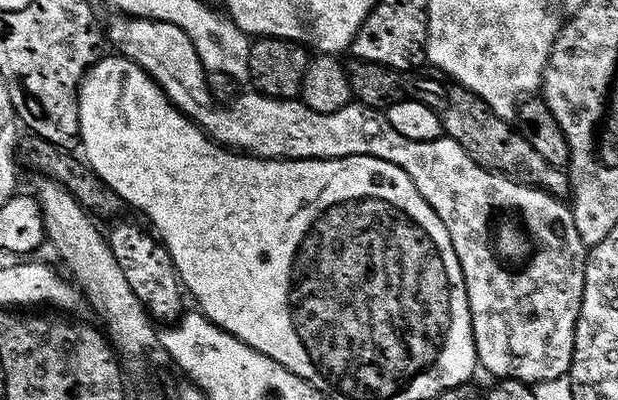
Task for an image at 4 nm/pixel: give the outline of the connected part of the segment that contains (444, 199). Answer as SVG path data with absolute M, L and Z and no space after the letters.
M114 16L114 19L110 22L110 30L108 26L108 42L111 42L114 46L118 46L117 53L121 57L132 60L137 66L147 70L153 82L166 93L166 99L179 112L185 114L195 126L202 129L212 141L217 142L219 146L225 146L231 151L248 154L255 158L343 158L344 156L376 156L380 160L384 160L388 164L396 164L396 168L408 172L408 180L412 180L412 184L416 184L416 192L420 192L420 196L424 196L424 200L428 200L432 212L436 212L436 216L440 216L444 228L448 228L448 236L452 240L452 248L456 252L456 260L460 260L462 279L466 285L466 295L468 296L468 304L470 305L472 336L474 337L478 366L481 369L486 369L490 374L495 374L493 376L495 379L515 378L527 384L556 380L557 377L562 375L569 375L570 365L572 364L572 352L574 351L574 329L576 328L576 320L578 319L580 304L584 296L584 272L586 271L588 248L580 240L580 232L576 232L576 224L574 223L574 217L572 216L569 205L564 204L561 197L549 194L546 190L538 190L535 186L525 186L522 182L515 182L513 178L507 178L505 174L498 174L494 170L484 169L480 164L476 164L471 160L470 154L464 152L464 148L460 148L460 144L451 138L439 136L432 140L424 140L423 142L408 140L408 136L400 136L400 132L396 132L396 128L392 128L392 124L386 119L383 111L376 110L372 106L349 104L340 108L339 111L325 114L324 112L316 112L312 108L306 107L301 100L267 98L266 95L257 92L249 92L250 94L246 94L246 92L239 93L237 98L225 104L215 102L206 83L207 69L202 65L200 56L196 56L196 48L192 44L192 40L188 40L186 33L180 28L176 28L176 24L168 24L167 22L152 20L151 18Z

